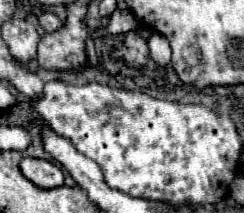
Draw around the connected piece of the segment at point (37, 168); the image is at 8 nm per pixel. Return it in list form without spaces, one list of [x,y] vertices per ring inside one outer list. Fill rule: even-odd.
[[[24,157],[20,163],[22,173],[36,183],[38,187],[44,189],[52,189],[52,187],[60,187],[64,185],[64,171],[60,165],[46,161],[46,159],[32,159],[32,157]]]

